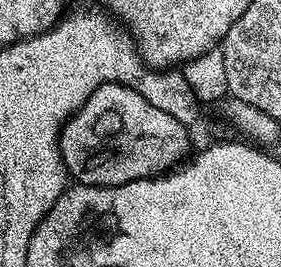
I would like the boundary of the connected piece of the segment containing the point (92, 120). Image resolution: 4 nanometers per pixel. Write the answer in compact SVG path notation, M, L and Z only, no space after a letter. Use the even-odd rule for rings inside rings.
M101 85L63 125L59 152L68 176L85 187L116 187L138 179L153 179L190 156L188 124L149 105L141 93L125 85ZM183 155L183 156L182 156ZM180 158L180 159L179 159ZM179 159L179 160L178 160Z

